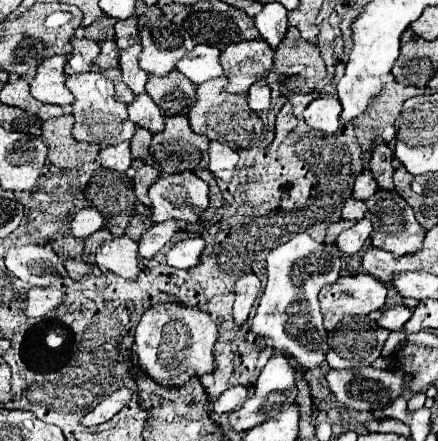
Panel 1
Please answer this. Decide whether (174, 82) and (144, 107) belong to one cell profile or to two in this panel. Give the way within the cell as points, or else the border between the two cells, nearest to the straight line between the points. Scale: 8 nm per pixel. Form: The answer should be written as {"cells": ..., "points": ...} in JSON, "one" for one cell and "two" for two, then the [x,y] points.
{"cells":"two","points":[[145,92],[158,105],[159,111],[164,118]]}

